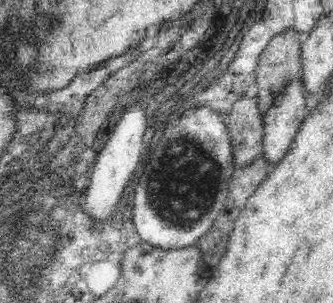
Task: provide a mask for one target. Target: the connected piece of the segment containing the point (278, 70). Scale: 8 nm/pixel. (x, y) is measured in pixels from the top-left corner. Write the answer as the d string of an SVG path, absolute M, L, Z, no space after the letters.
M287 29L283 33L275 35L260 55L256 71L256 84L258 87L258 108L261 113L266 113L269 107L275 103L275 97L279 95L279 91L299 73L302 73L302 43L299 42L301 36L302 34L295 29Z

